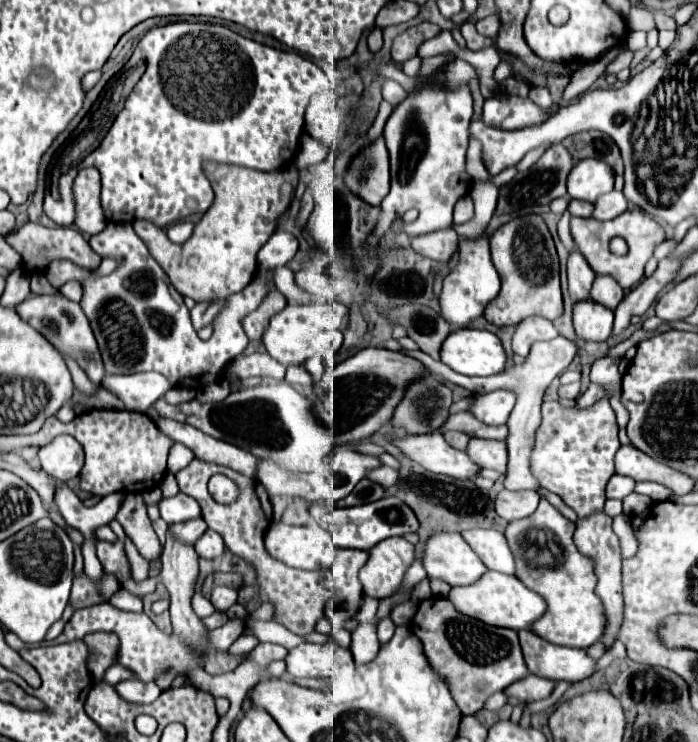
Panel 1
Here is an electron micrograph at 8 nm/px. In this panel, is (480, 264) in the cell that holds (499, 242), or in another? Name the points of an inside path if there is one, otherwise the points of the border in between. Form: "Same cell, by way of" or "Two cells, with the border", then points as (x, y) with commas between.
Two cells, with the border (483, 317), (484, 308), (498, 296), (501, 288), (499, 274), (496, 272), (491, 261), (489, 235)

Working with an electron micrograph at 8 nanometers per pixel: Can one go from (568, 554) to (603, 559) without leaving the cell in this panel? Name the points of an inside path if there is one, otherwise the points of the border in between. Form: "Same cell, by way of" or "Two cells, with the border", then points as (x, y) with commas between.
Two cells, with the border (575, 525), (574, 544), (593, 563), (593, 569), (597, 576), (595, 593), (601, 600), (601, 607), (603, 607), (605, 616), (604, 633), (599, 639)

